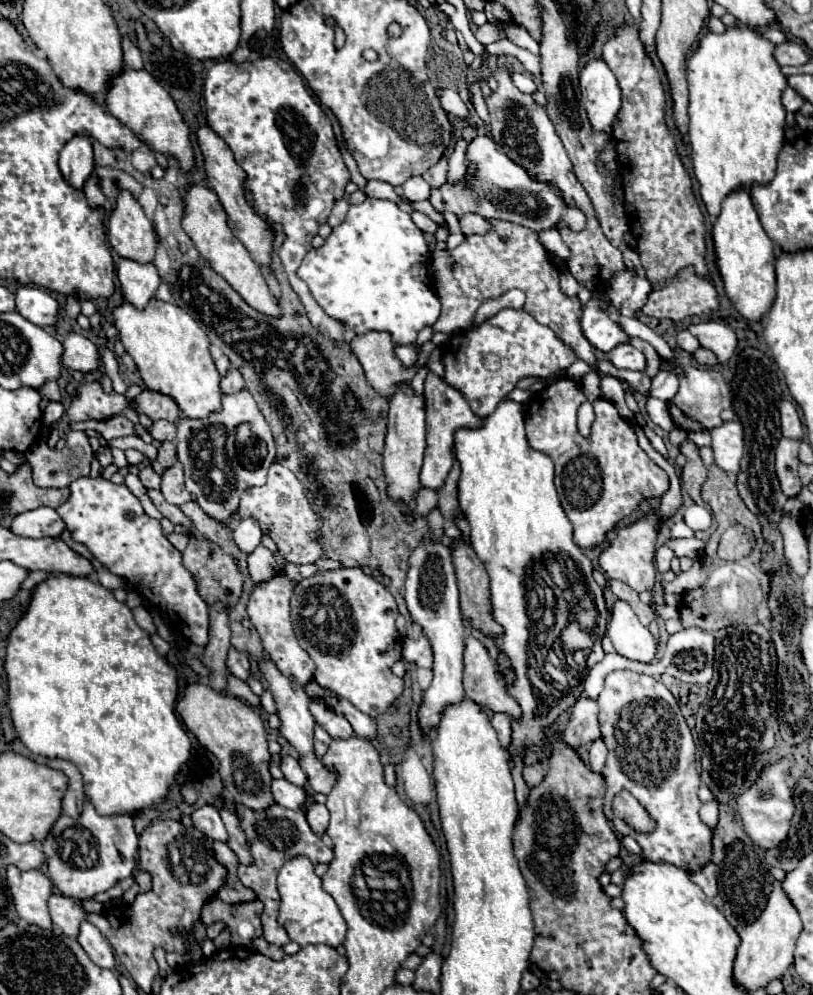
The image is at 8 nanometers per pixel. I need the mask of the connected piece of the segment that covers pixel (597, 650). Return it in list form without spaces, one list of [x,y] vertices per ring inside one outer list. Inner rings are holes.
[[[591,630],[591,638],[593,638],[593,648],[587,654],[587,668],[591,668],[595,662],[599,662],[603,658],[603,650],[601,650],[601,634],[603,630]]]

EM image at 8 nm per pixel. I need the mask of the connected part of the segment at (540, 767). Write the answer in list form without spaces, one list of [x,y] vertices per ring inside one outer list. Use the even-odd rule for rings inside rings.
[[[540,762],[533,766],[525,766],[523,777],[528,787],[531,788],[531,786],[539,786],[539,782],[547,776],[547,772],[546,763]]]

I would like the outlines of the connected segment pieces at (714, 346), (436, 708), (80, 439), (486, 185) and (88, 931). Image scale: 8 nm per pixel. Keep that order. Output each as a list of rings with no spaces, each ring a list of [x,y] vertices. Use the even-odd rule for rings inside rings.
[[[705,320],[699,324],[691,324],[687,330],[701,342],[703,348],[709,348],[719,362],[727,362],[735,352],[735,346],[737,346],[735,332],[723,322]]]
[[[429,540],[417,546],[409,558],[409,572],[405,580],[405,602],[411,620],[419,624],[433,648],[433,682],[423,694],[423,702],[417,710],[417,724],[425,734],[431,734],[439,726],[443,710],[451,704],[465,700],[461,674],[463,674],[463,648],[465,648],[465,628],[463,614],[459,608],[459,590],[455,580],[455,570],[451,562],[451,548]]]
[[[69,432],[63,450],[49,448],[45,440],[25,452],[33,468],[33,482],[41,488],[67,488],[73,480],[90,475],[93,450],[85,432]]]
[[[477,134],[469,146],[467,146],[467,152],[465,152],[465,160],[467,160],[467,168],[473,168],[475,174],[471,178],[463,176],[459,182],[445,182],[443,186],[439,188],[431,188],[431,196],[429,196],[429,202],[433,204],[433,208],[441,214],[445,212],[453,212],[457,218],[465,216],[465,214],[481,214],[483,218],[487,220],[507,220],[507,222],[515,222],[515,224],[521,224],[521,226],[527,226],[527,228],[533,228],[533,230],[541,230],[541,228],[553,228],[561,218],[567,220],[567,224],[571,226],[571,230],[581,230],[585,226],[585,216],[581,214],[581,210],[577,208],[567,208],[561,194],[551,188],[549,184],[541,184],[533,178],[529,178],[529,174],[513,164],[499,148],[497,144],[493,142],[493,138],[489,134]]]
[[[83,920],[79,934],[77,934],[77,942],[83,946],[83,950],[87,952],[87,956],[101,968],[115,968],[115,956],[111,950],[111,944],[107,942],[107,938],[103,938],[103,934],[99,932],[97,926],[93,926],[91,922]]]

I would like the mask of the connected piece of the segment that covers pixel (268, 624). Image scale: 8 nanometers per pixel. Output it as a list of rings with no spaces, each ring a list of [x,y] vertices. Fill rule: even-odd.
[[[283,572],[275,574],[271,580],[267,582],[261,582],[249,596],[249,602],[247,602],[247,614],[253,622],[253,626],[257,628],[259,636],[261,636],[261,642],[263,642],[263,648],[267,652],[267,656],[275,662],[275,666],[283,672],[283,674],[291,674],[295,676],[295,680],[305,686],[307,682],[313,680],[313,670],[315,670],[315,664],[311,660],[311,656],[299,646],[299,640],[295,638],[295,632],[293,632],[293,626],[291,626],[291,606],[289,606],[289,600],[291,600],[291,594],[295,590],[297,582],[291,580],[289,576],[285,576]]]

